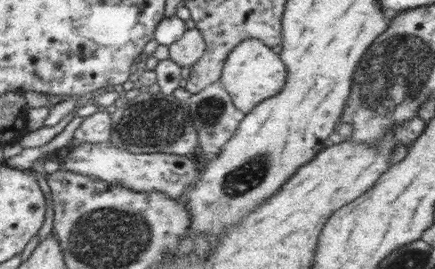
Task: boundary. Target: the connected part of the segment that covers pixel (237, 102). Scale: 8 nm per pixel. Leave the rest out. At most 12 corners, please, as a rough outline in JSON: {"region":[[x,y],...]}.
{"region":[[239,42],[218,81],[246,114],[280,94],[287,69],[267,44]]}

